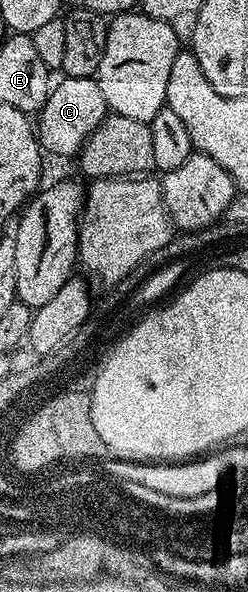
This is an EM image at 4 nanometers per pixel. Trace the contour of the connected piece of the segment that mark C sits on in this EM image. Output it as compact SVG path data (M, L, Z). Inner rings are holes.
M64 76L48 92L45 105L38 112L35 125L39 146L46 154L59 157L76 156L88 136L99 127L108 114L107 102L101 93L98 80L89 78L69 78Z

